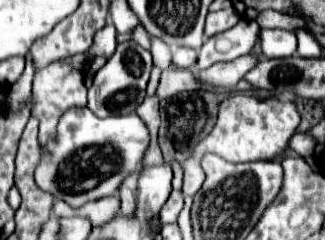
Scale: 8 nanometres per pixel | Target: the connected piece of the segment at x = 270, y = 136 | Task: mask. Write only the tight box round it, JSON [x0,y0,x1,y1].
[182,95,300,197]

